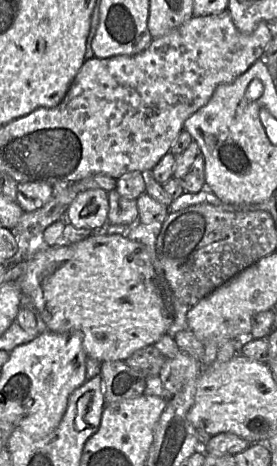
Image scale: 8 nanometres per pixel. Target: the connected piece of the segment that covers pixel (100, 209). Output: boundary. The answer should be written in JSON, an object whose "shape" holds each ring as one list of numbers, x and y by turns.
{"shape":[[101,188,88,189,79,194,66,211,66,220,76,228,99,230,106,228,109,211,108,194]]}

